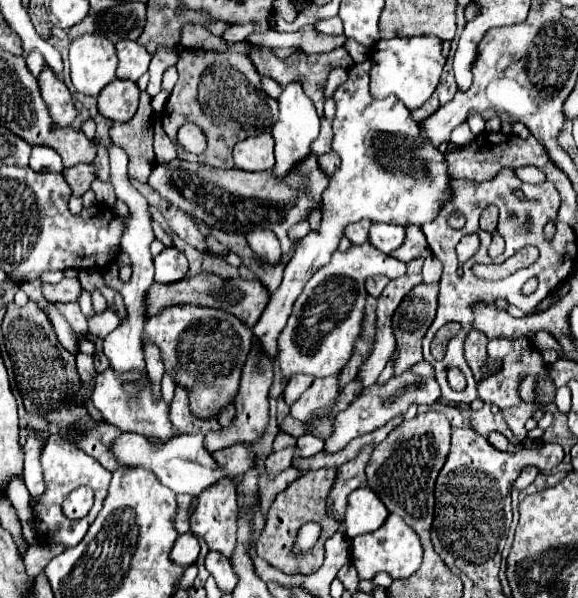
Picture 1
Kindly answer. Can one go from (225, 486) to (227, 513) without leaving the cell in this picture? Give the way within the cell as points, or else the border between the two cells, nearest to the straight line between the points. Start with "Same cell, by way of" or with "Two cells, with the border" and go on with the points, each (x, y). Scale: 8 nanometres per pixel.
Same cell, by way of (229, 504)

